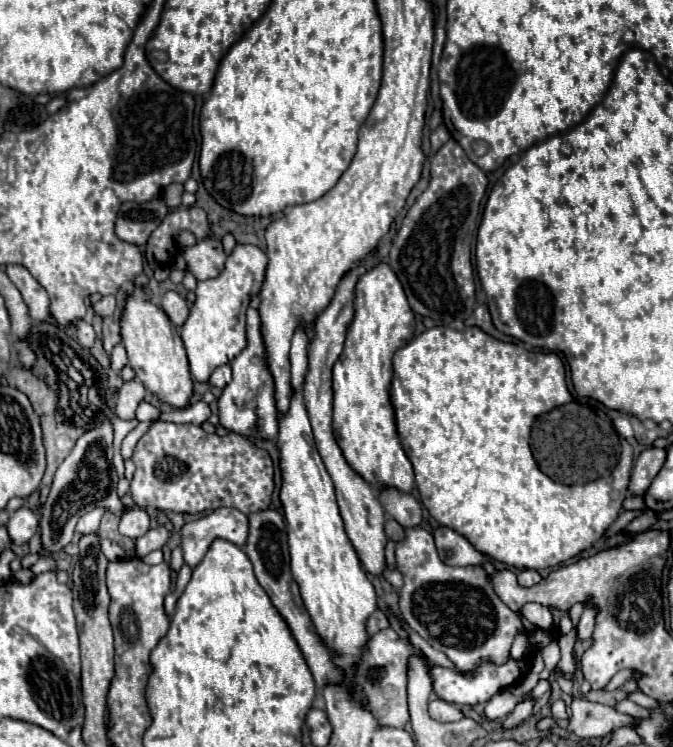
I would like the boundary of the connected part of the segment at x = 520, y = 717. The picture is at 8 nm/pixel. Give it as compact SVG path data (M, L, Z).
M524 694L524 700L516 704L516 708L514 708L514 712L512 712L510 716L506 716L504 728L514 728L514 726L522 724L522 722L532 714L534 704L536 704L536 700L534 700L530 694Z

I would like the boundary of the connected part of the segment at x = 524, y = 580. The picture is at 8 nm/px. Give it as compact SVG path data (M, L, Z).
M522 570L518 572L518 584L520 586L534 586L540 582L540 574L536 570Z

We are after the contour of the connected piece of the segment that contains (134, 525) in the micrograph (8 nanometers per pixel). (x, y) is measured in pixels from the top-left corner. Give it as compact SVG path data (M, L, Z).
M128 508L120 518L120 534L128 538L140 538L150 528L150 516L142 508Z

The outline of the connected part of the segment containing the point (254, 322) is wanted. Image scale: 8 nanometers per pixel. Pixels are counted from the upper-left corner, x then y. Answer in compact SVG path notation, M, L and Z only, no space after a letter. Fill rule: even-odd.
M254 308L246 310L246 348L232 360L232 382L224 388L218 398L220 424L242 436L260 436L260 438L276 438L278 434L278 412L274 406L274 386L270 372L266 370L264 358L264 342L260 332L260 318ZM266 400L266 414L260 414L260 406Z

